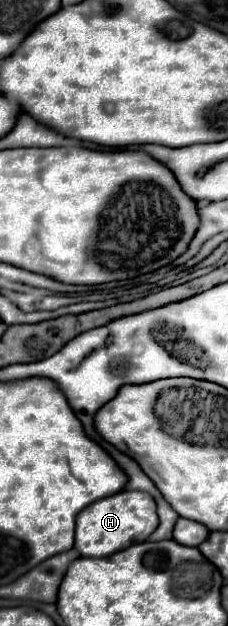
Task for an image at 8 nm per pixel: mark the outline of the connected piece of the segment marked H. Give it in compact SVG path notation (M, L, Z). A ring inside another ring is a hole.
M119 491L115 495L109 495L107 499L99 499L85 507L77 519L75 519L75 549L83 557L107 557L117 551L123 551L125 547L131 547L135 543L143 543L155 529L157 529L157 505L153 497L145 491Z

